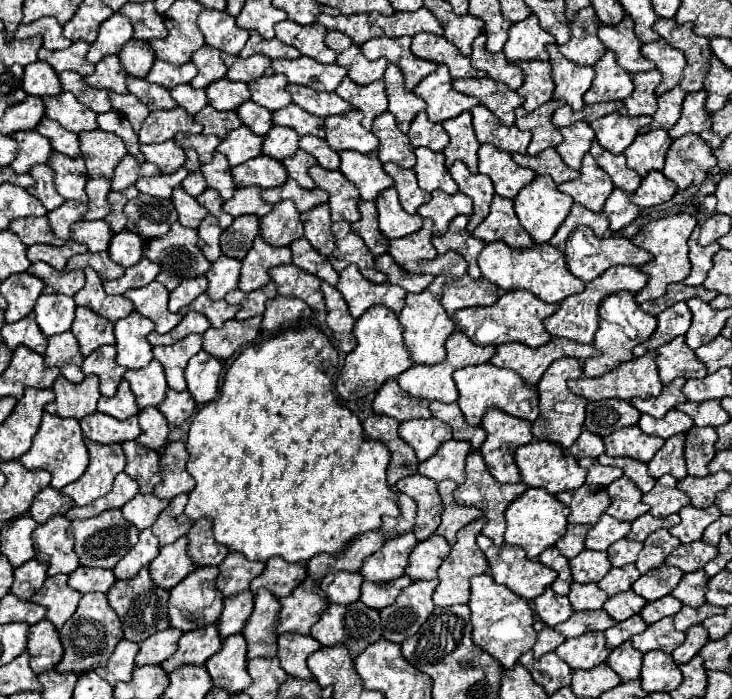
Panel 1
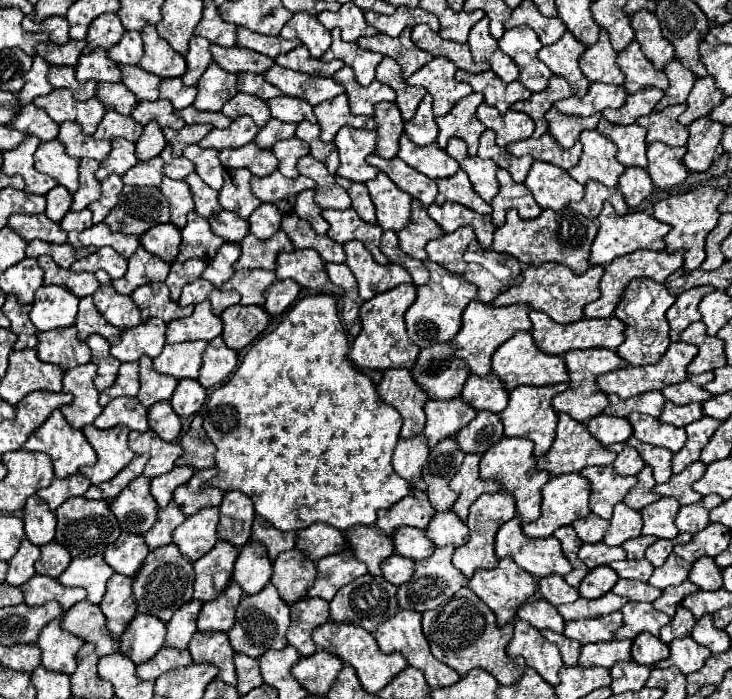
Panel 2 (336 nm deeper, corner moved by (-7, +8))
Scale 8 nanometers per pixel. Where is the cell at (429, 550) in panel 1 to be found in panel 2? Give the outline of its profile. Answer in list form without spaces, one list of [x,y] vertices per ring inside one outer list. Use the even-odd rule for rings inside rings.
[[[440,512],[428,524],[426,536],[434,546],[452,544],[454,548],[458,548],[468,538],[468,526],[454,512]]]

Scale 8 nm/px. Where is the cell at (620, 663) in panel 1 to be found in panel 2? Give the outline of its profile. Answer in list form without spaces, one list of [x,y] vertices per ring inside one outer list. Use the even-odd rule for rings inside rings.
[[[644,632],[634,638],[634,642],[632,642],[632,660],[634,662],[652,666],[664,658],[668,658],[668,646],[662,644],[656,636]]]

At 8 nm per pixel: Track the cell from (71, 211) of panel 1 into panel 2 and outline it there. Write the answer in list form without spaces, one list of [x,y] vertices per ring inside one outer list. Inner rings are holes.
[[[56,186],[46,194],[46,200],[48,200],[48,204],[46,204],[46,212],[44,214],[48,214],[50,220],[60,222],[64,218],[64,214],[70,210],[72,194],[64,186]]]

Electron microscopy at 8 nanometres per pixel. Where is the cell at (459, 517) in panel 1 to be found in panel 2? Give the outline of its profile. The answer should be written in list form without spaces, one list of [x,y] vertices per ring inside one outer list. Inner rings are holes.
[[[466,454],[462,466],[454,474],[454,478],[450,480],[450,488],[458,494],[458,500],[454,502],[452,510],[462,520],[468,518],[468,508],[472,506],[472,502],[476,502],[476,498],[480,494],[502,490],[502,486],[498,486],[498,482],[494,482],[494,480],[482,480],[478,476],[478,462],[480,462],[480,456]]]

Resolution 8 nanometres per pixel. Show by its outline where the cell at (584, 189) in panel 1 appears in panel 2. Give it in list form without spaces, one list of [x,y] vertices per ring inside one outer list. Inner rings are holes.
[[[596,130],[582,132],[580,142],[584,146],[580,162],[568,172],[568,176],[580,184],[596,180],[608,188],[616,188],[618,174],[622,174],[624,166],[614,158],[614,144]]]

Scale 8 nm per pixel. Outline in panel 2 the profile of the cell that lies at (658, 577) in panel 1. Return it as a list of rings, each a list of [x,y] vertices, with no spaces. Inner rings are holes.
[[[672,552],[660,568],[654,568],[654,574],[650,576],[648,584],[656,586],[660,590],[674,586],[674,584],[680,584],[688,578],[690,568],[692,568],[692,564],[688,560],[684,560],[684,558],[680,558],[678,554]]]

